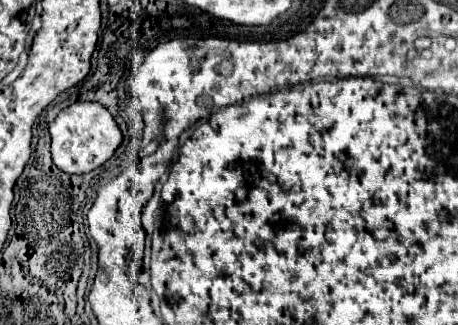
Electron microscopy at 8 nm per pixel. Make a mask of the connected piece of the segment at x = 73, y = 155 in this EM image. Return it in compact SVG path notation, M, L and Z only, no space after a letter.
M75 102L59 112L49 126L51 132L51 156L59 170L67 174L85 174L101 166L113 156L123 136L111 116L111 112L99 102Z

